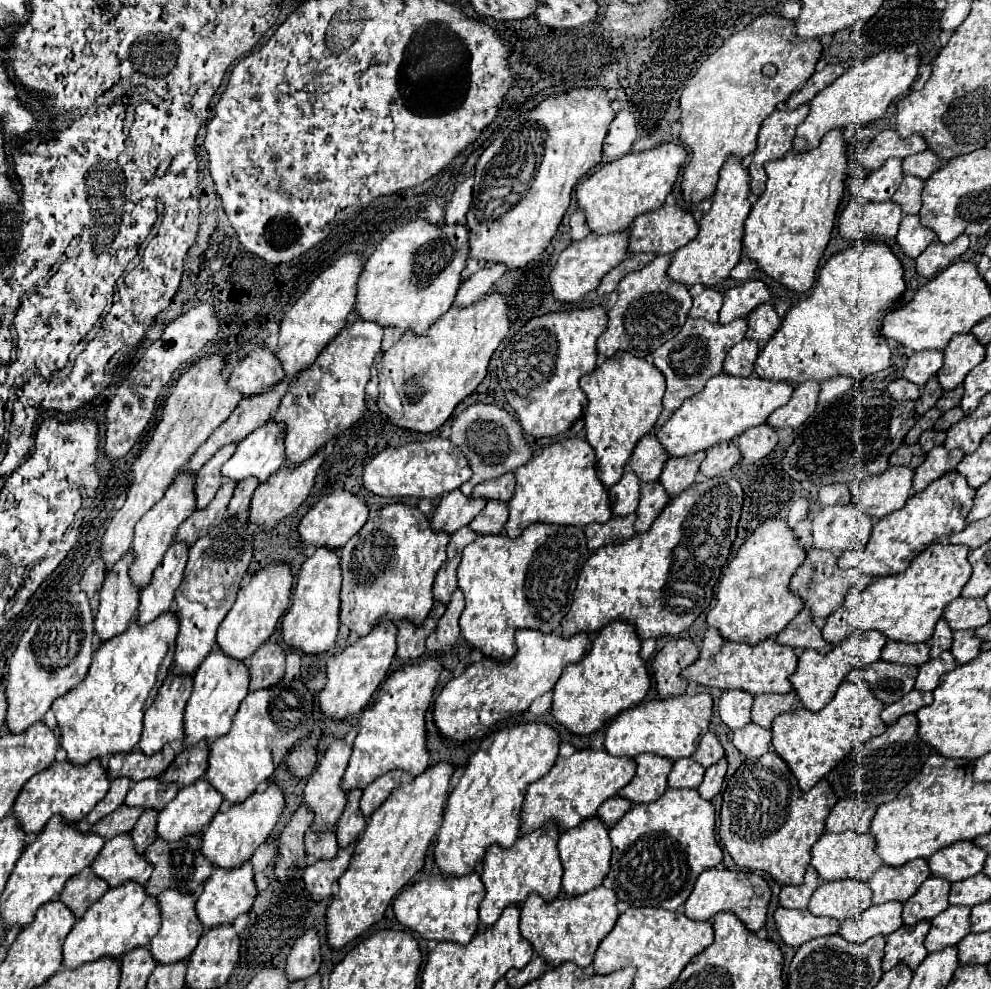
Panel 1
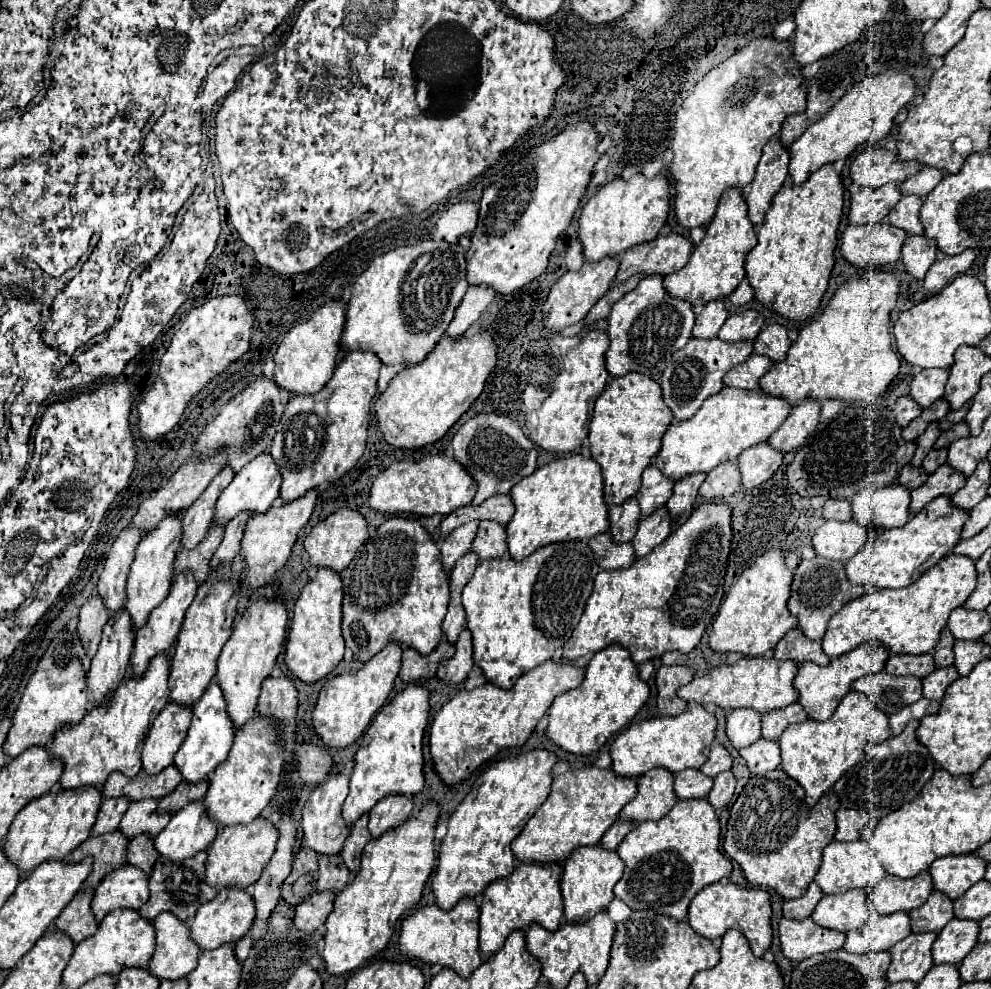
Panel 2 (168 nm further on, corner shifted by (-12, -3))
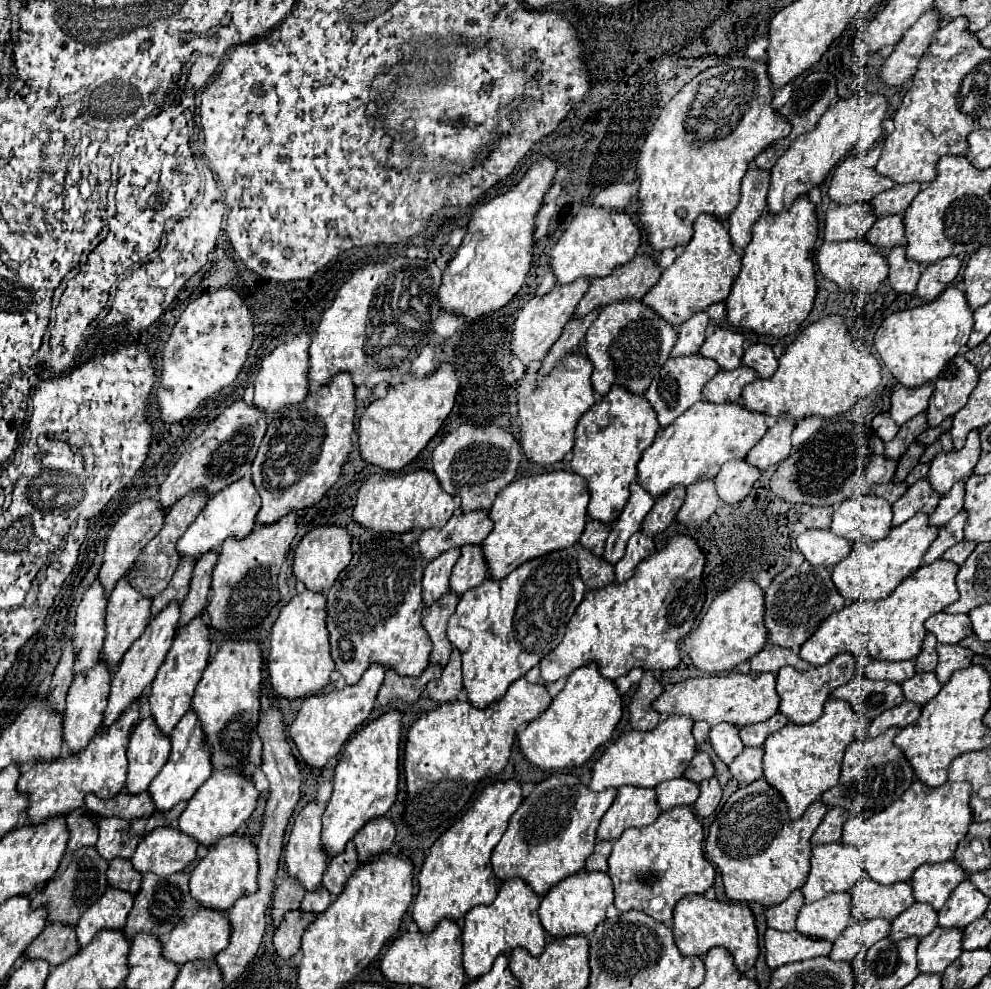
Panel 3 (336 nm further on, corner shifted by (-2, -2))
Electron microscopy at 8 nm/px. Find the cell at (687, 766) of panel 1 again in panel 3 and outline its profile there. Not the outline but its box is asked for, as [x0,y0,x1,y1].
[656,777,700,811]

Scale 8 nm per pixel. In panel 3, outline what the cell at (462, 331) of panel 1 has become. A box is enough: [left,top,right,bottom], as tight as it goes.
[358,365,458,471]

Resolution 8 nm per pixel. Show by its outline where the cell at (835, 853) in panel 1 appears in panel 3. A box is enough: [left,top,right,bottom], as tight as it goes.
[802,843,864,903]

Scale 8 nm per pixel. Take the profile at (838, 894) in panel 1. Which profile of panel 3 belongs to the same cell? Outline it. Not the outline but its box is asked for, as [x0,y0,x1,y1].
[796,893,850,941]

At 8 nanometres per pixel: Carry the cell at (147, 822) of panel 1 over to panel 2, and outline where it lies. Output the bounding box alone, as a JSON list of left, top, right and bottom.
[128,834,158,874]

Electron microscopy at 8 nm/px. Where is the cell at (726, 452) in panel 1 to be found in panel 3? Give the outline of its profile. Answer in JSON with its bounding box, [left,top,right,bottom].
[676,481,718,529]

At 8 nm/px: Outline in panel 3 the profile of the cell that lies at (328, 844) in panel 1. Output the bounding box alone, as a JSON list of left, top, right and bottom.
[300,887,332,913]

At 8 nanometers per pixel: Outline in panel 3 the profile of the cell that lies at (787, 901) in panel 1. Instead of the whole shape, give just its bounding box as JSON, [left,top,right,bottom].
[766,889,804,931]

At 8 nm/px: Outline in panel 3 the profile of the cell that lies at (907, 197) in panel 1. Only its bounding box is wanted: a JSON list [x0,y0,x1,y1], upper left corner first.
[864,217,906,249]

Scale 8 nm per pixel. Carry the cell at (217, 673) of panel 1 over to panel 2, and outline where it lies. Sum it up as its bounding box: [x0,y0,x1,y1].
[174,680,234,784]

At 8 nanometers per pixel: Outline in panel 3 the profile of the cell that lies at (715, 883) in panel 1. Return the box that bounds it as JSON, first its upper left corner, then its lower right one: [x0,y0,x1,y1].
[674,895,758,973]

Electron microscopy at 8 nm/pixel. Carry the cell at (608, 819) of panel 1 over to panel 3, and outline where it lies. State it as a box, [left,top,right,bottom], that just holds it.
[584,841,612,871]

